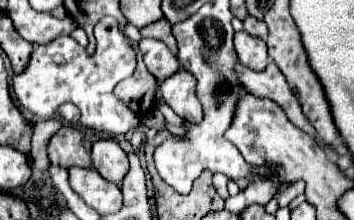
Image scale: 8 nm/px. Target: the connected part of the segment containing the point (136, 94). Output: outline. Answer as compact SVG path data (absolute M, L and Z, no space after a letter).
M138 51L138 67L132 77L120 81L114 89L114 95L122 99L136 115L146 115L150 111L150 103L154 103L156 95L156 79L148 73L142 63L142 55Z

